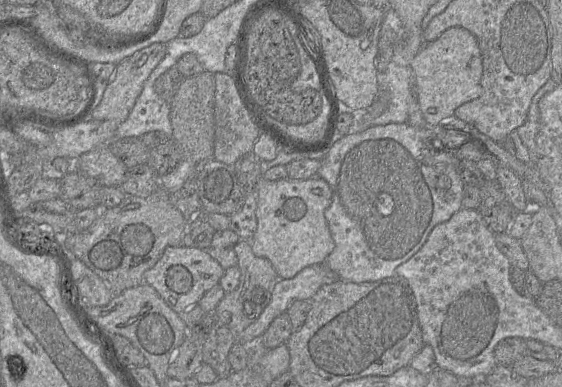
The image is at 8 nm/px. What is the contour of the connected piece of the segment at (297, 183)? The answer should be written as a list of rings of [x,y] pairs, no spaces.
[[[261,176],[256,188],[257,228],[250,242],[256,256],[266,258],[279,279],[290,279],[310,265],[324,264],[334,249],[325,210],[332,201],[332,190],[322,178],[270,181]]]

